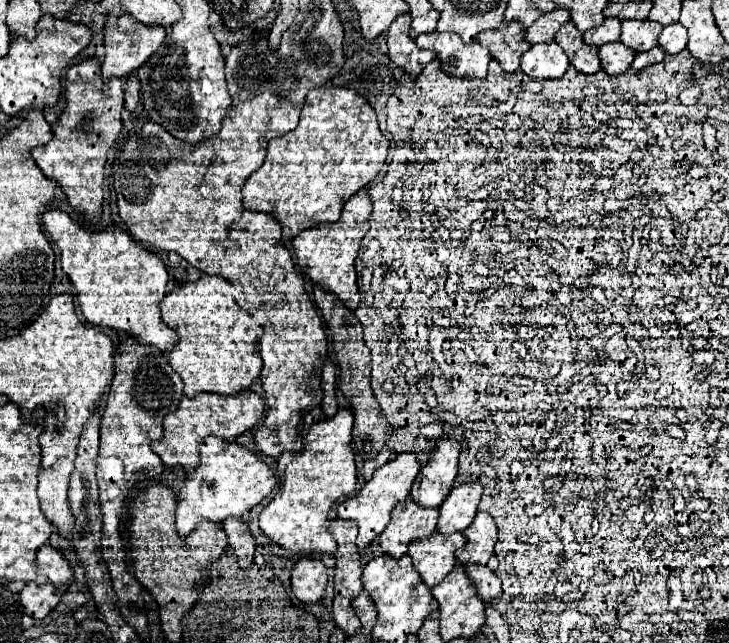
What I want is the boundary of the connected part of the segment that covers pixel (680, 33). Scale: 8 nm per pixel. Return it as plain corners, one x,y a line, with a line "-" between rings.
674,22
670,26
666,26
658,38
660,46
668,52
668,54
678,54
680,50
686,48
688,36
686,36
686,28
680,22

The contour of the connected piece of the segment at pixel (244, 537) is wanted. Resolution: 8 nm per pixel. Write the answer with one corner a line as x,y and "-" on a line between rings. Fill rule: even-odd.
226,518
224,530
228,534
228,542
232,552
238,556
238,564
241,568
247,568
253,564
254,559
254,536
250,534
246,522
238,518

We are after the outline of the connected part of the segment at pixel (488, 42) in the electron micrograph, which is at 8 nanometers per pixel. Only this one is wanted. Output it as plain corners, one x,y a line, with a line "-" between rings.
508,22
494,30
484,30
476,40
490,50
506,72
516,72
520,68
520,56
530,48
524,40
524,28
520,22

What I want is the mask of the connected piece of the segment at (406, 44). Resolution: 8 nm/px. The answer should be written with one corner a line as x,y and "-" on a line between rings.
408,12
398,16
386,32
386,42
390,50
390,60
402,70
406,70
412,78
416,78
422,72
422,68
430,60
434,60
436,54
432,50
418,48
418,44
410,38
410,22
412,16

